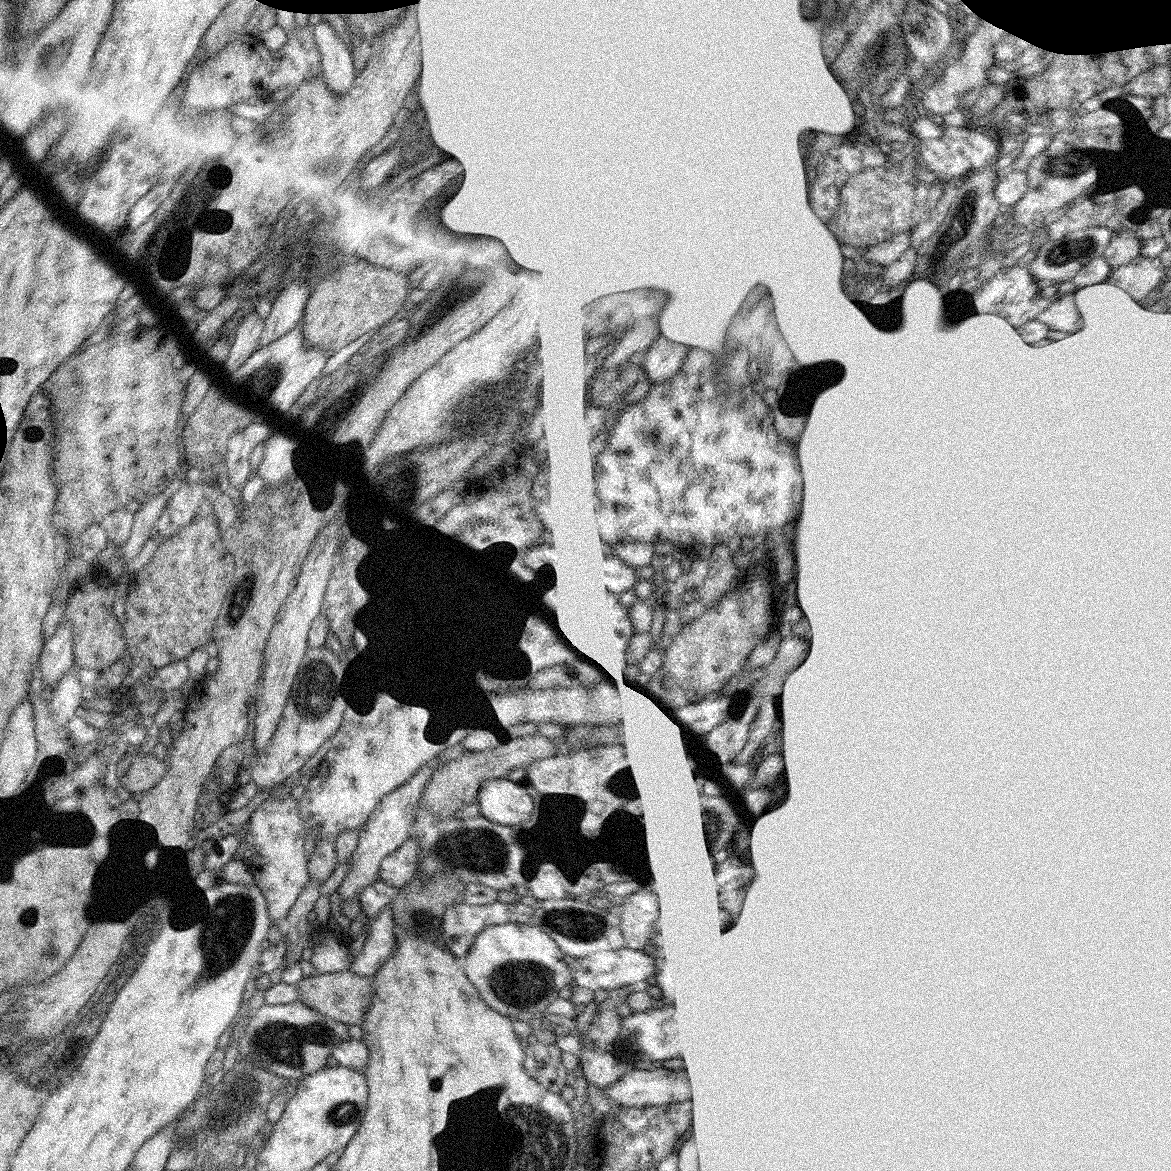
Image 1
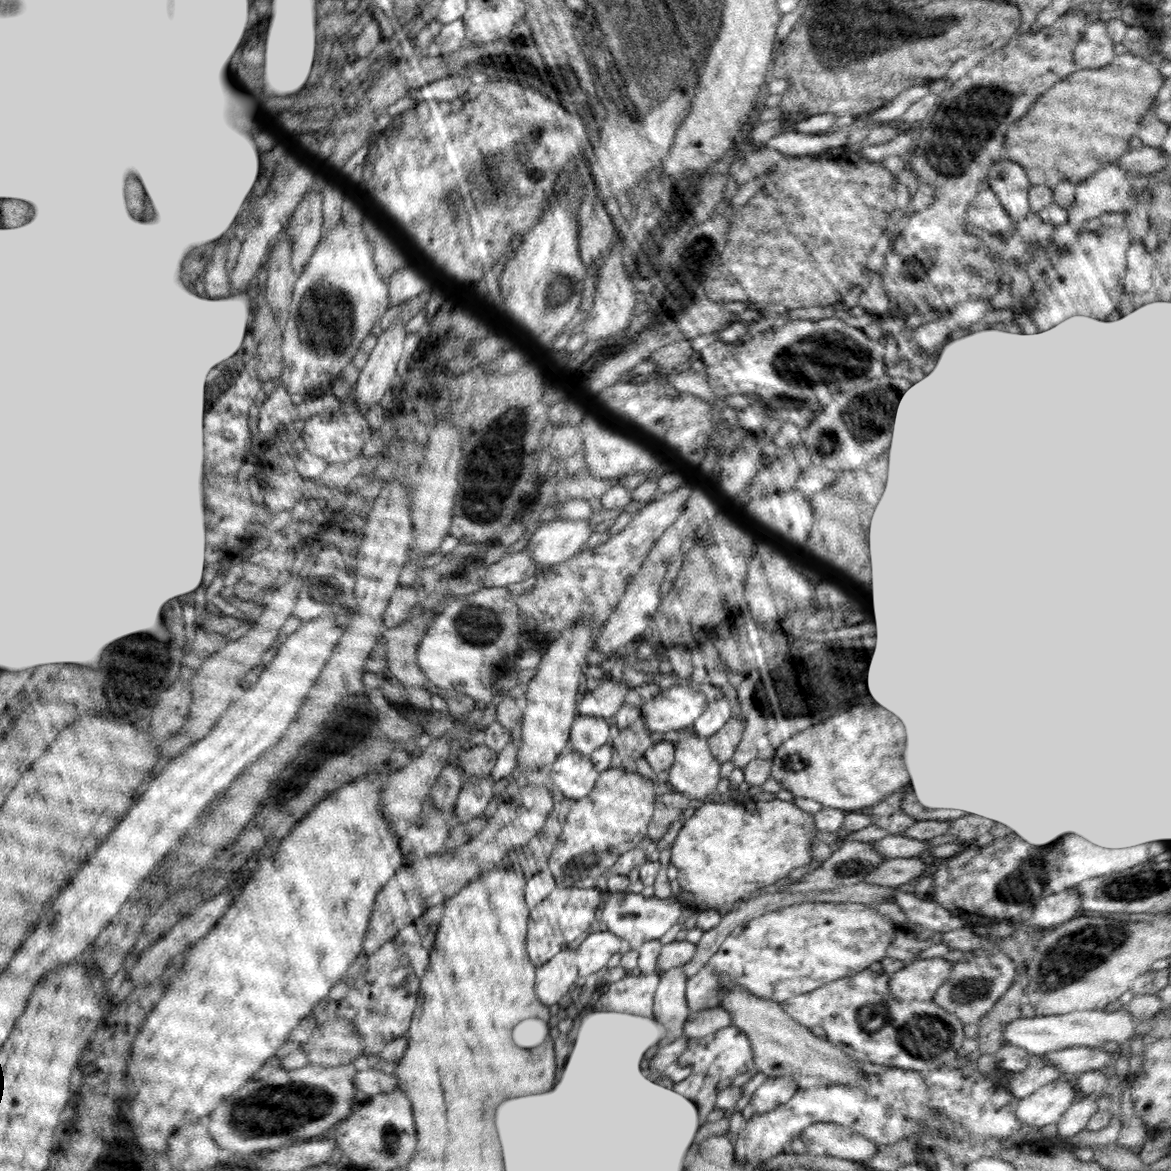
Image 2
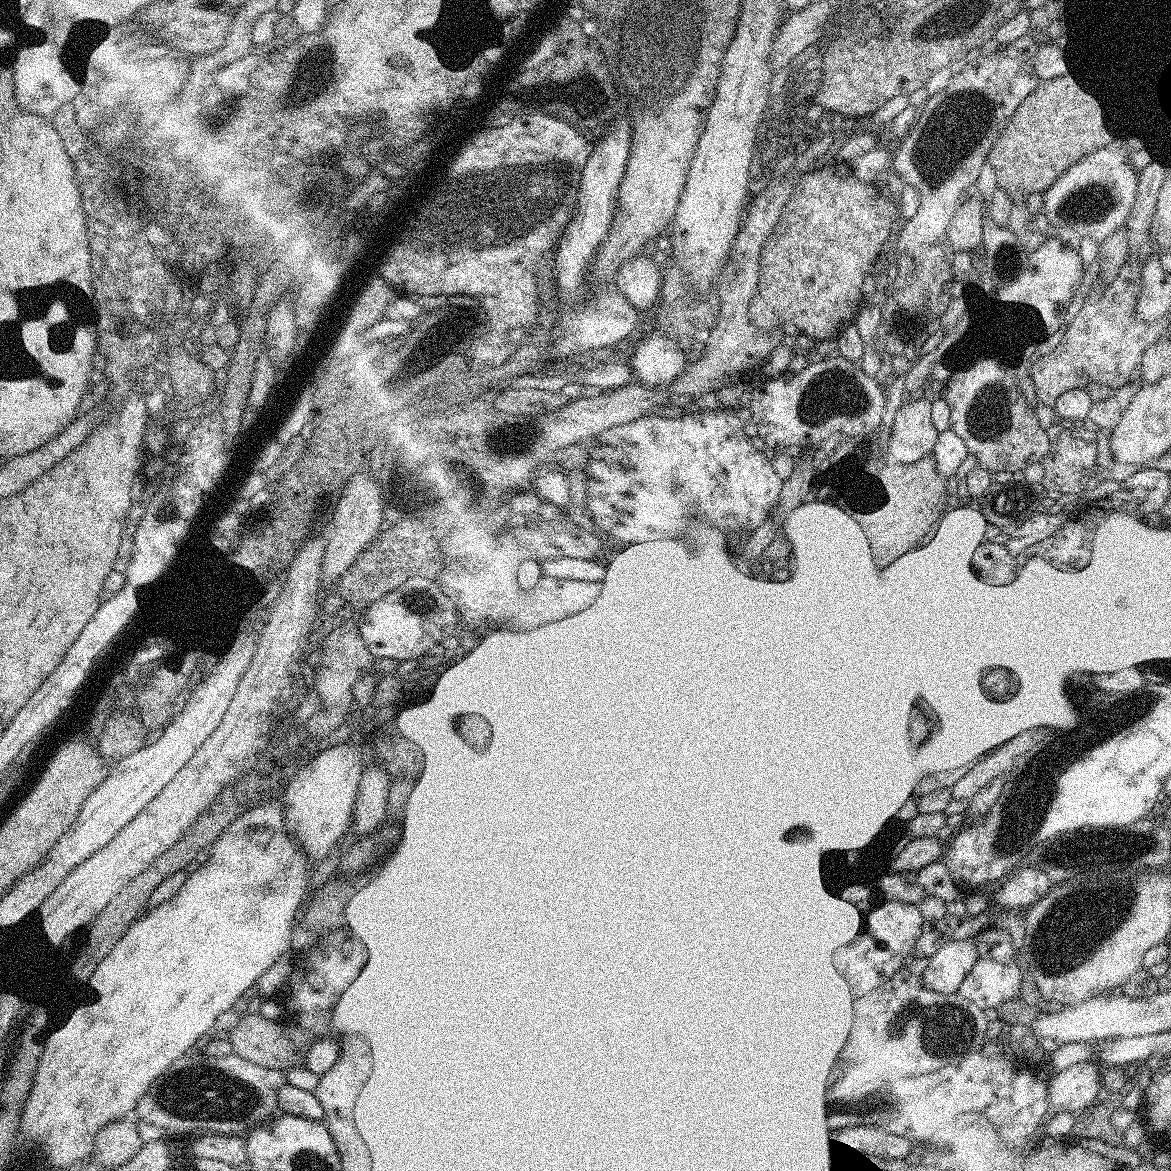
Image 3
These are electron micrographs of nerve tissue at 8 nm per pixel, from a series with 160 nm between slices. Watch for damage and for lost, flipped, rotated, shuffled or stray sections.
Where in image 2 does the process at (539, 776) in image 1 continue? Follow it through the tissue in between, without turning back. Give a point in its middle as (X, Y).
(616, 816)

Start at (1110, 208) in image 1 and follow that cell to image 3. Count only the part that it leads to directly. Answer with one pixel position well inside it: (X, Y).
(967, 229)

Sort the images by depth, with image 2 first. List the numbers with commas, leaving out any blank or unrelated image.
2, 3, 1

